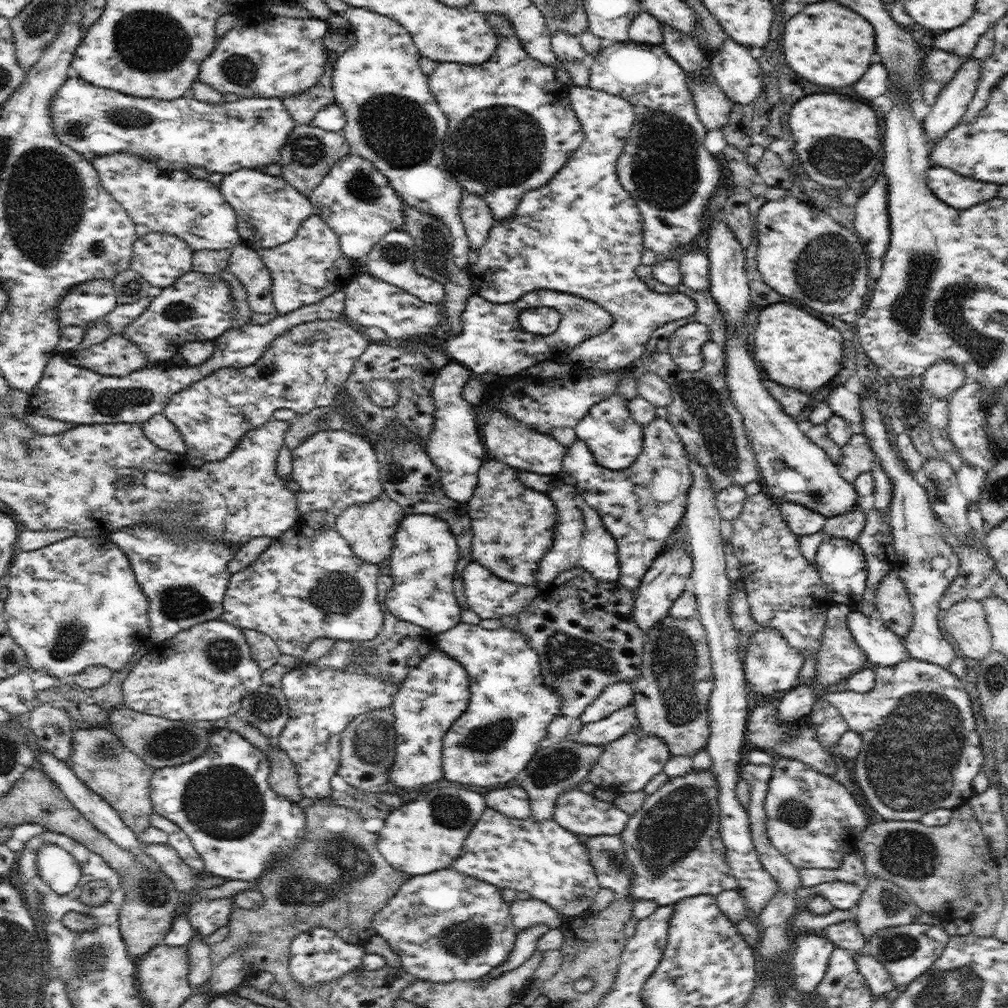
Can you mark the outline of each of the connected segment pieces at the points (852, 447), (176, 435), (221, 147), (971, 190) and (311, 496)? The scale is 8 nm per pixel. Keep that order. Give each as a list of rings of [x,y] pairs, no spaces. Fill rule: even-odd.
[[[854,433],[844,446],[841,446],[842,458],[837,464],[839,473],[850,484],[862,474],[873,468],[876,456],[870,448],[870,443],[864,433]]]
[[[164,413],[154,414],[141,426],[144,434],[156,446],[162,447],[162,450],[169,450],[181,456],[187,452],[183,436],[177,426],[164,416]]]
[[[79,76],[68,77],[58,87],[51,98],[50,114],[52,130],[58,140],[89,160],[107,154],[131,152],[154,161],[162,170],[186,170],[198,166],[223,175],[243,168],[261,170],[264,166],[278,163],[282,145],[295,127],[295,120],[281,98],[242,97],[224,104],[200,102],[188,93],[176,100],[140,98],[119,90],[94,86]]]
[[[930,166],[927,170],[930,190],[942,201],[958,210],[976,206],[997,196],[1001,185],[982,182],[944,166]]]
[[[319,430],[291,450],[291,477],[299,484],[296,493],[299,514],[325,510],[337,517],[349,506],[364,504],[382,496],[380,465],[370,440],[347,431]]]

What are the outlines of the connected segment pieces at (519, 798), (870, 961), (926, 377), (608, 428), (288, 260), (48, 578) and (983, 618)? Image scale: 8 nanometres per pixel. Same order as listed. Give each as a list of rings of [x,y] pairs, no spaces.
[[[507,785],[500,790],[492,790],[483,794],[486,806],[498,810],[508,818],[530,817],[530,799],[527,793],[519,786]]]
[[[868,952],[863,954],[854,953],[853,957],[874,997],[880,998],[895,995],[895,982],[885,966],[882,966],[882,964]]]
[[[954,361],[937,362],[923,374],[921,384],[926,394],[936,400],[949,400],[951,394],[968,380],[966,371]]]
[[[612,394],[608,399],[592,406],[592,409],[575,426],[575,433],[592,451],[598,464],[612,472],[628,468],[636,462],[643,447],[643,426],[640,426],[628,411],[626,400],[618,394]]]
[[[316,213],[305,219],[292,240],[274,246],[274,248],[259,248],[256,251],[270,274],[274,309],[280,314],[290,313],[298,308],[316,304],[326,296],[334,295],[338,290],[344,291],[355,277],[353,267],[356,260],[347,257],[341,251],[338,235]]]
[[[74,536],[49,546],[31,550],[30,552],[17,550],[11,567],[8,570],[8,575],[7,589],[9,595],[6,597],[4,605],[4,618],[8,623],[9,634],[24,649],[29,666],[36,670],[47,670],[48,674],[59,678],[59,680],[68,680],[74,674],[78,674],[92,665],[107,666],[113,671],[117,671],[132,658],[132,655],[140,646],[150,645],[148,597],[142,592],[140,585],[135,581],[134,571],[124,551],[115,543],[112,543],[111,540],[108,540],[108,538],[104,538],[101,544],[96,541],[96,537],[94,536],[90,536],[90,538]]]
[[[964,599],[953,604],[943,621],[946,630],[971,664],[976,665],[993,651],[987,614],[981,601]]]

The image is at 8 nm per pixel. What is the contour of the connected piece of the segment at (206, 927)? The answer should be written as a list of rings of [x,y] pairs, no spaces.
[[[198,897],[191,902],[186,914],[197,934],[207,937],[229,923],[233,907],[234,902],[231,898]]]

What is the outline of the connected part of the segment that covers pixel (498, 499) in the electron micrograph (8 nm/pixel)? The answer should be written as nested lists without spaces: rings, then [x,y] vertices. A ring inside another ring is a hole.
[[[488,456],[478,471],[475,493],[467,503],[471,516],[471,555],[492,574],[514,584],[536,585],[537,570],[554,543],[558,509],[542,491],[526,486],[513,466]]]

